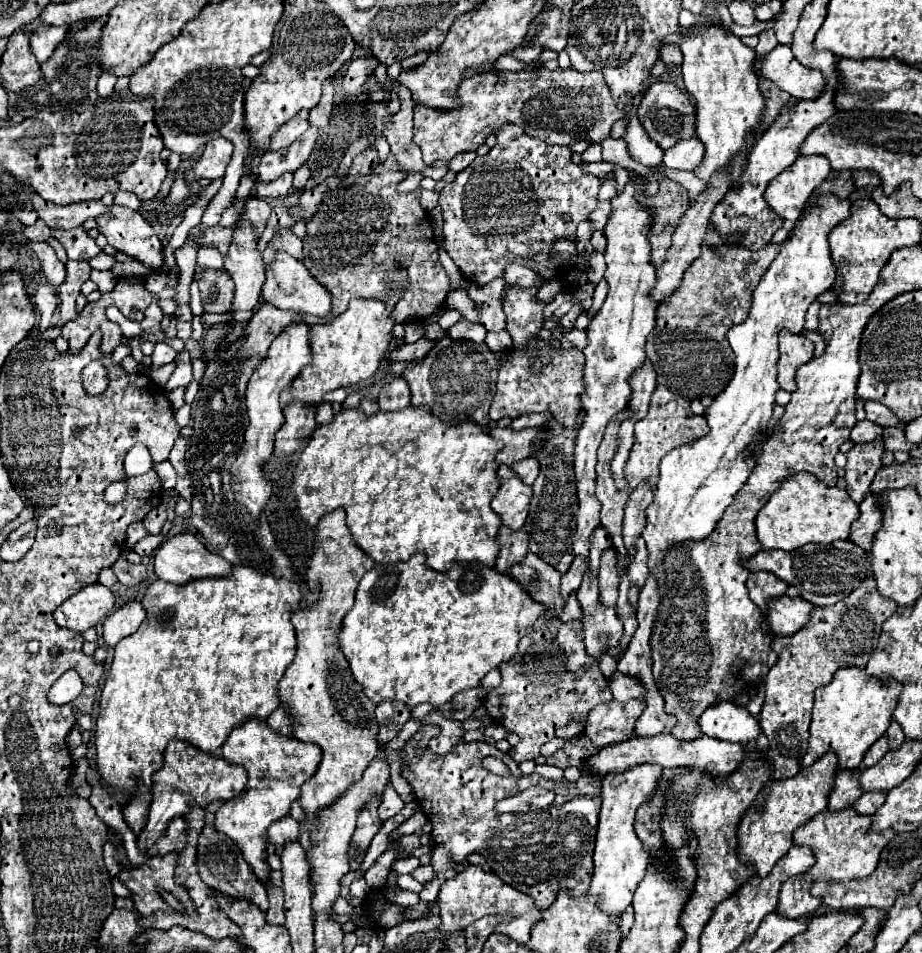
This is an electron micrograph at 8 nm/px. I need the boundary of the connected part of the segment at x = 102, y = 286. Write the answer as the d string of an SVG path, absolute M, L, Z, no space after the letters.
M92 270L90 279L98 285L99 291L106 293L115 286L117 277L111 271Z

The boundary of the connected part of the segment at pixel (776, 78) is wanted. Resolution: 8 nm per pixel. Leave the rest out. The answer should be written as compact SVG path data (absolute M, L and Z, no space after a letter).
M777 45L763 55L759 59L759 75L771 79L781 91L791 93L797 99L815 99L825 87L823 75L799 65L789 45Z

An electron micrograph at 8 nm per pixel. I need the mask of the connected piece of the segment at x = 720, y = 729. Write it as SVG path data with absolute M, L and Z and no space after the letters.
M715 703L711 705L699 719L701 731L709 737L717 737L723 741L735 741L741 745L757 741L761 735L759 721L737 703Z

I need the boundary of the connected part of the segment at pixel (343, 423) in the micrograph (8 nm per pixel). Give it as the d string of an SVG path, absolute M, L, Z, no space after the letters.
M411 405L397 413L379 411L373 417L365 417L359 409L343 409L333 417L331 425L317 427L295 467L291 491L295 493L297 513L313 529L325 513L343 507L357 547L377 565L407 561L411 555L421 553L427 567L441 573L451 563L477 561L493 567L497 559L495 535L501 519L489 503L499 489L495 455L501 447L503 443L491 439L483 427L471 421L449 425L433 417L427 409L411 409Z

